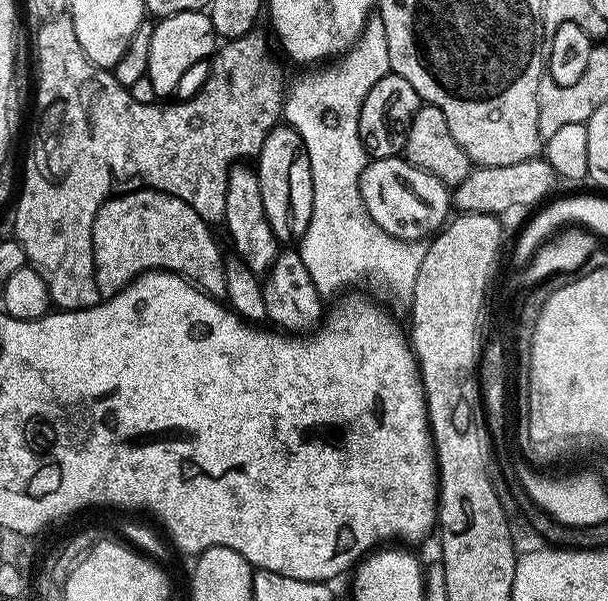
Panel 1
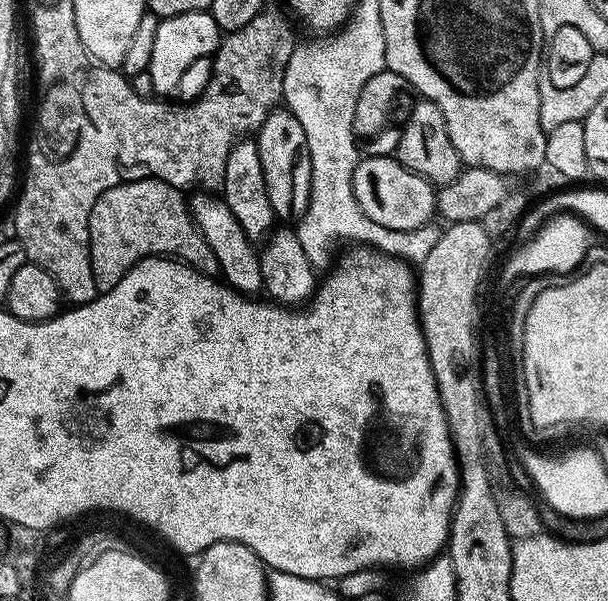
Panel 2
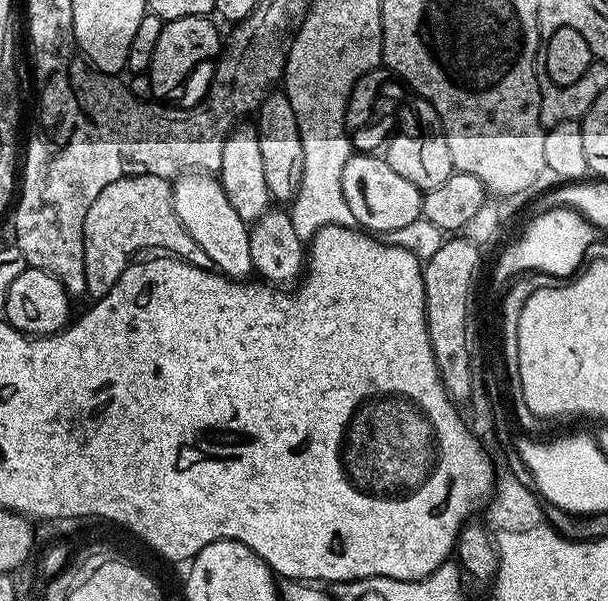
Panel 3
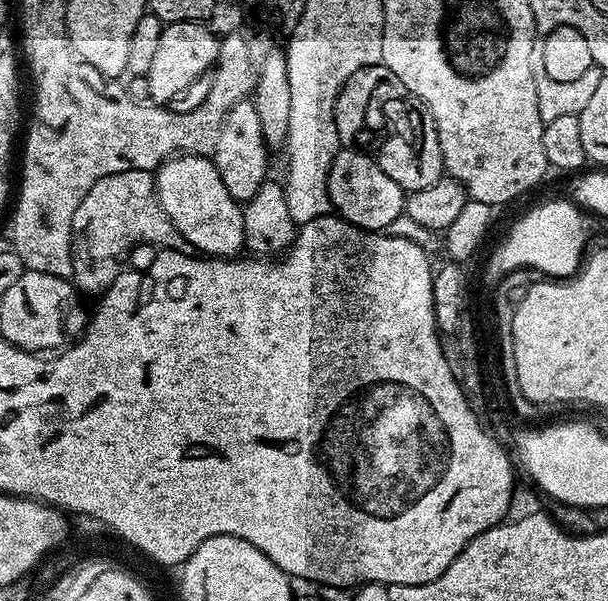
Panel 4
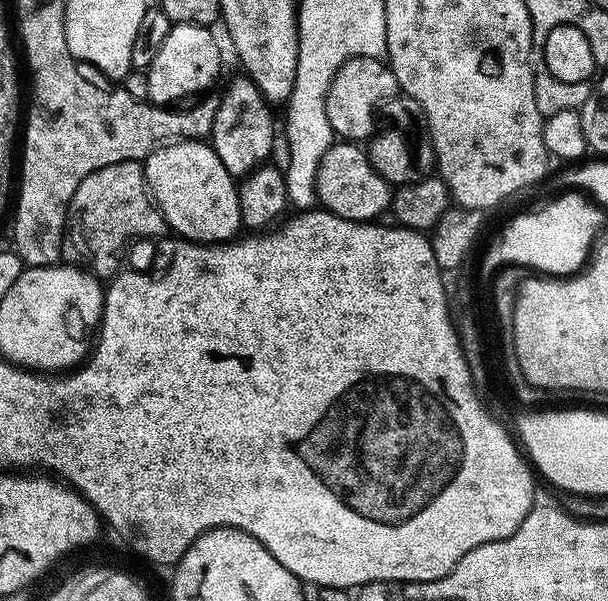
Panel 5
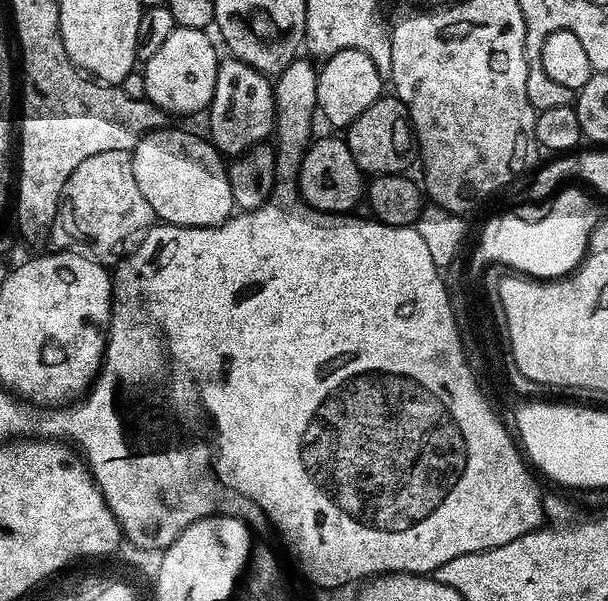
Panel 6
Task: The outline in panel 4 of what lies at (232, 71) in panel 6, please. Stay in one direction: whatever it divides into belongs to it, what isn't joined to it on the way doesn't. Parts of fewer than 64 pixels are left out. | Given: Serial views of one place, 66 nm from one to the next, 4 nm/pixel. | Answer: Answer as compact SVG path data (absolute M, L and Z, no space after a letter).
M251 99L239 100L226 114L222 130L218 130L218 146L212 151L214 161L222 181L230 194L239 202L246 202L258 194L258 186L269 179L268 155L270 149L262 138L262 121Z

